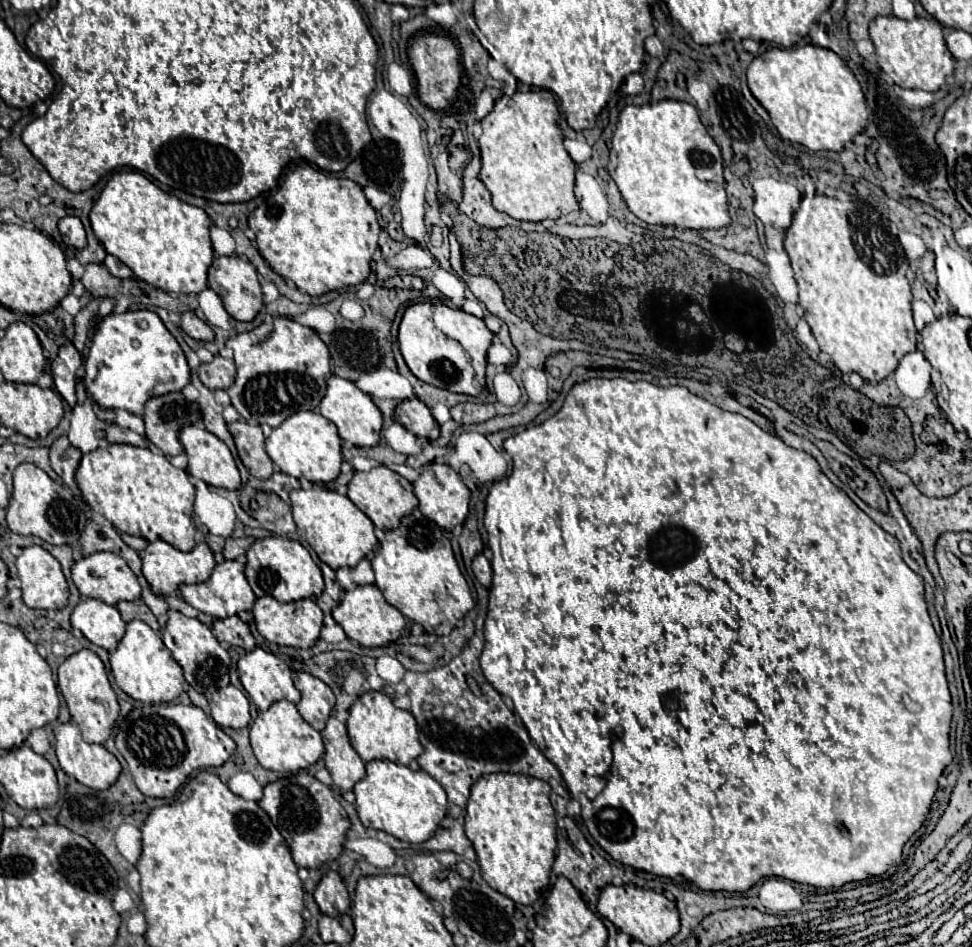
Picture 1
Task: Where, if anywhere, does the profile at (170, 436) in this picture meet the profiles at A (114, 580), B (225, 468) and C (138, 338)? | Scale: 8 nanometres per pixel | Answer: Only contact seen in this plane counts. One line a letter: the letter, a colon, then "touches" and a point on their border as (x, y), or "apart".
A: apart
B: touches (180, 430)
C: touches (156, 396)

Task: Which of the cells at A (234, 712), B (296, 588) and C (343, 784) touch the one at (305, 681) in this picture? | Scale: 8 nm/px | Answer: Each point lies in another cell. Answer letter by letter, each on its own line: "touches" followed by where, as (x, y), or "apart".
A: apart
B: apart
C: touches (326, 722)

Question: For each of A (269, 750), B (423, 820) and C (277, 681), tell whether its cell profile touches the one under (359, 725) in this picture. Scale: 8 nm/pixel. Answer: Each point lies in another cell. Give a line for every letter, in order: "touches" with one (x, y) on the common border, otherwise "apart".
A: apart
B: touches (390, 761)
C: apart

